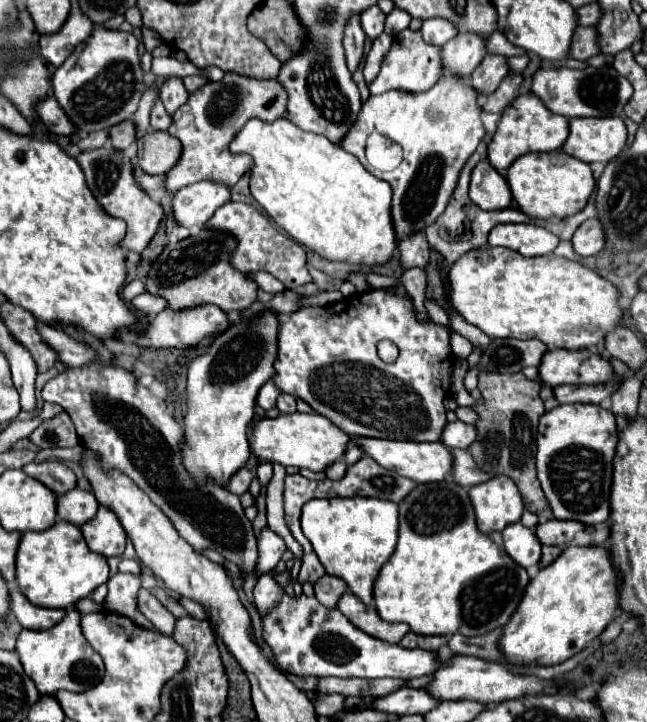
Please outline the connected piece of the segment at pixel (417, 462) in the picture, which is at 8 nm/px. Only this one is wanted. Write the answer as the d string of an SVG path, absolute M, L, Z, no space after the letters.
M350 437L366 455L370 455L378 465L414 479L416 483L436 483L448 479L452 467L450 449L442 443L416 443L416 441L390 441L390 439L354 439Z

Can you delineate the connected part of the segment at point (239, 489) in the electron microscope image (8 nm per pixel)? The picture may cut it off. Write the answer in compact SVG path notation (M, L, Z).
M240 469L232 479L230 479L230 485L228 485L228 491L230 493L234 493L234 495L242 495L242 493L246 493L248 491L248 487L250 487L250 481L252 481L252 473L248 471L248 469Z

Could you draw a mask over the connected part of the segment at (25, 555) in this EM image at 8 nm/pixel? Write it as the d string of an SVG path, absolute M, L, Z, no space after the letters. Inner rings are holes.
M58 521L46 531L30 531L22 535L16 557L16 579L22 593L34 605L68 609L78 599L88 597L98 585L108 581L108 563L104 555L96 555L86 547L80 527Z

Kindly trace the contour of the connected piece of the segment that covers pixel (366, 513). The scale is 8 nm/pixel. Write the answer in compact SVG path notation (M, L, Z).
M374 497L314 499L302 509L302 531L312 543L326 573L344 579L362 603L372 605L374 579L396 549L398 505Z

